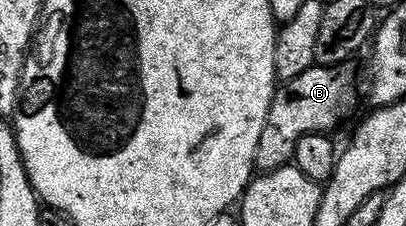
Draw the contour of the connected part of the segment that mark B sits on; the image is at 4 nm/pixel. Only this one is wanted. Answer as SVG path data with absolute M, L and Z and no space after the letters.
M314 64L303 75L278 84L273 102L263 123L263 135L259 135L259 147L255 147L254 166L258 170L277 169L292 162L293 152L303 135L329 133L348 115L357 101L357 77L352 64Z

